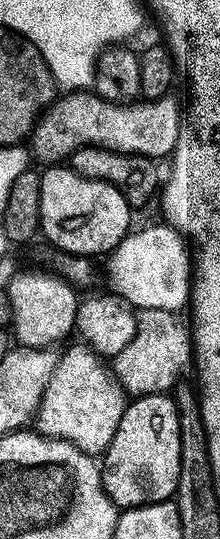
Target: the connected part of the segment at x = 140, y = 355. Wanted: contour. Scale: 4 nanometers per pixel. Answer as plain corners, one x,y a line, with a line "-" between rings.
146,309
138,315
133,340
110,363
110,370
129,396
162,395
181,382
180,374
189,370
194,359
192,333
185,316
175,311

